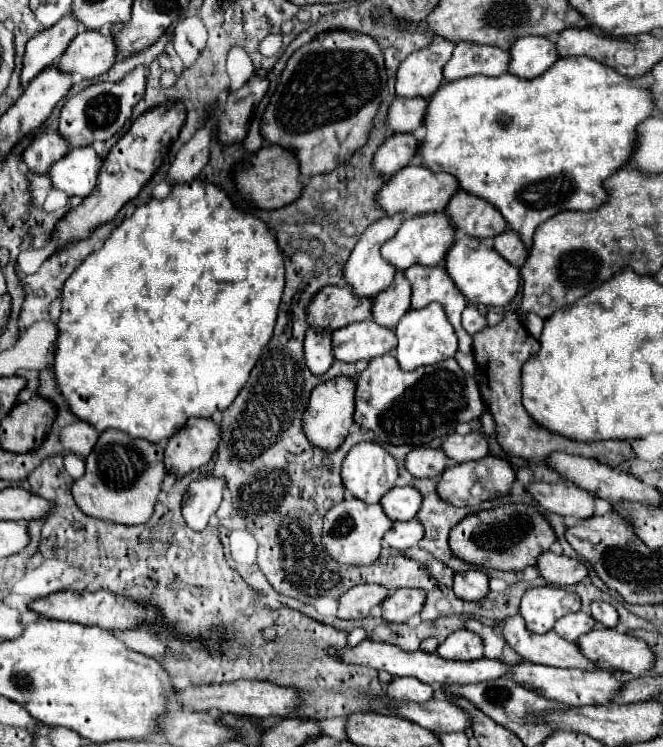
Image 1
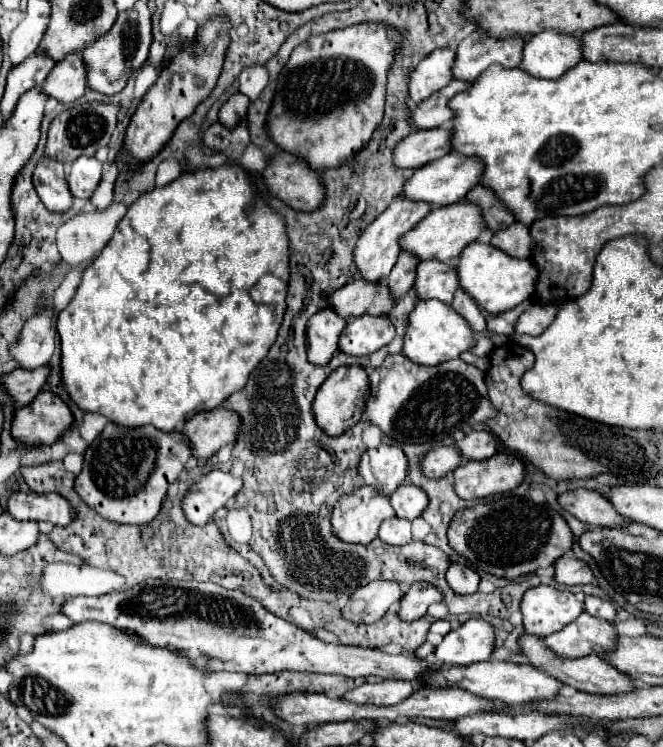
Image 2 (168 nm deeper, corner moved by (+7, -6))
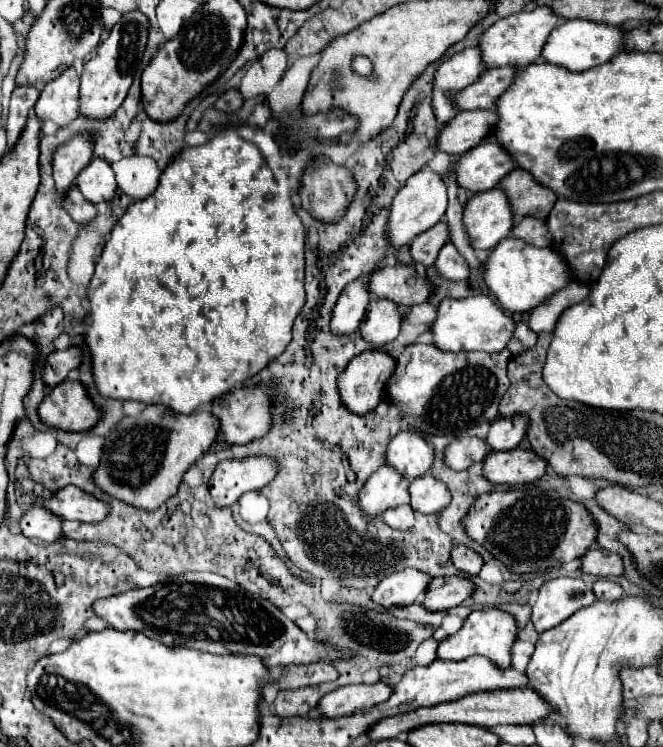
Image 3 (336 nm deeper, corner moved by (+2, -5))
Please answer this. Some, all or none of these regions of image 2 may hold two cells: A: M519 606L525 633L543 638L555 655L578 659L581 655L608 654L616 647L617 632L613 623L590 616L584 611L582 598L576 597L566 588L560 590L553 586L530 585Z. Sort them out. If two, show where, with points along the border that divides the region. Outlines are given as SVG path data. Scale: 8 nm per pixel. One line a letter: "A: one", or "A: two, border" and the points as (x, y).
A: two, border (583, 610), (564, 627), (553, 631), (543, 638)

